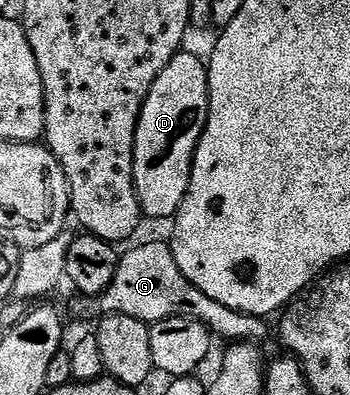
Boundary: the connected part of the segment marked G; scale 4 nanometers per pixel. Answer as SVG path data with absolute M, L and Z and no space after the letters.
M170 242L143 243L132 251L123 251L119 256L117 271L113 281L94 300L95 307L103 315L124 315L145 324L156 323L174 315L184 315L205 324L212 336L219 335L226 341L250 341L262 344L267 335L266 318L250 315L244 311L234 311L201 293L181 273L171 252Z

